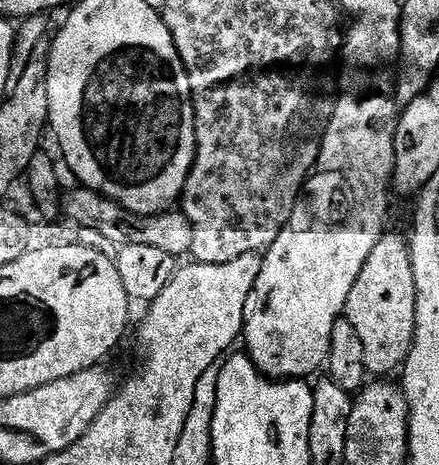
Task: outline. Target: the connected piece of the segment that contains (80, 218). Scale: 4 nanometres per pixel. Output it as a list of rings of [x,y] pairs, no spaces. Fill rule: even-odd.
[[[79,186],[69,191],[62,200],[62,212],[65,217],[76,223],[80,228],[98,230],[103,237],[119,246],[154,246],[158,250],[166,250],[166,254],[177,258],[187,257],[194,242],[194,226],[182,210],[160,212],[157,216],[136,216],[128,212],[121,204],[89,188]]]

